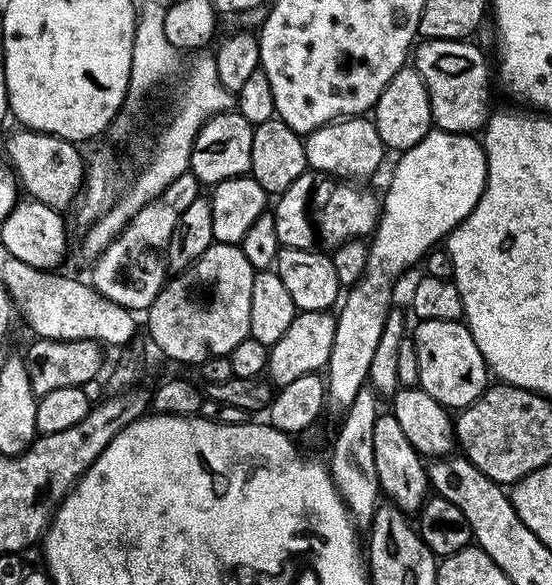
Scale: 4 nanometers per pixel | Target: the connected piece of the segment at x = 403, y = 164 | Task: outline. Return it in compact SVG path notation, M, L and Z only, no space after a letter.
M431 127L430 132L424 134L424 138L420 138L420 142L416 142L416 146L401 153L397 159L398 165L395 166L394 173L390 176L386 197L383 195L380 200L382 213L378 216L378 227L374 229L372 239L368 244L370 253L366 264L366 275L362 276L358 283L347 291L350 292L347 296L345 293L336 312L336 338L332 338L332 354L326 363L328 373L330 372L326 395L329 403L335 404L339 410L352 406L356 392L369 381L372 353L376 351L376 346L380 342L380 334L384 331L384 322L392 311L390 295L394 292L394 279L405 268L412 267L417 260L419 263L435 246L441 245L453 228L460 226L460 222L464 222L468 218L468 214L472 214L476 202L480 202L480 198L484 194L486 150L482 147L481 139L477 135L468 132L449 132L443 128Z

